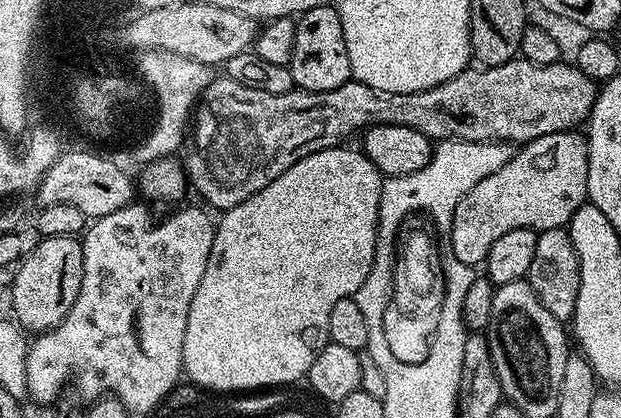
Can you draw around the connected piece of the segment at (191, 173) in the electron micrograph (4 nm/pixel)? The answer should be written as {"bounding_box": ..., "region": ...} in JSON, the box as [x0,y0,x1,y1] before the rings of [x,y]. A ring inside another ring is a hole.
{"bounding_box":[185,58,596,210],"region":[[[522,58],[492,68],[468,66],[453,78],[429,90],[397,94],[377,90],[354,78],[337,86],[337,90],[292,90],[285,94],[265,94],[265,90],[252,90],[250,86],[241,86],[241,82],[219,74],[208,84],[195,105],[193,123],[189,128],[191,157],[185,160],[185,171],[190,187],[196,188],[203,195],[204,205],[212,204],[218,210],[226,210],[245,202],[245,198],[257,194],[257,190],[265,190],[265,186],[269,186],[273,178],[285,174],[285,170],[289,170],[293,162],[301,162],[301,158],[317,154],[317,150],[339,148],[346,141],[343,140],[346,136],[353,135],[355,131],[358,133],[366,130],[372,124],[409,126],[409,130],[421,130],[421,134],[425,134],[433,142],[504,141],[511,146],[522,146],[545,134],[578,129],[590,116],[596,95],[596,81],[581,74],[574,63],[560,62],[541,66]]]}

